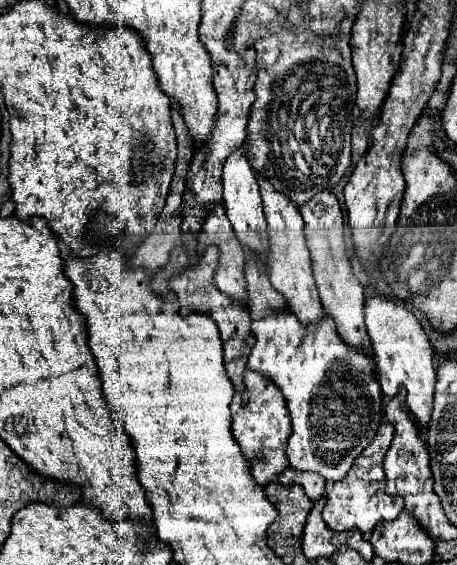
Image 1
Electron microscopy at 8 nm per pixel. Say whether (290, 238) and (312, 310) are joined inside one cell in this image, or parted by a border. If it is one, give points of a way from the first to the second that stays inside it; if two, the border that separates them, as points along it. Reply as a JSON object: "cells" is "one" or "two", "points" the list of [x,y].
{"cells":"one","points":[[299,274]]}

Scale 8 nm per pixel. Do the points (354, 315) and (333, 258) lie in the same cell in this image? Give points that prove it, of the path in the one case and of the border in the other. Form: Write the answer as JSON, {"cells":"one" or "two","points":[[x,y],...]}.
{"cells":"one","points":[[337,286]]}

